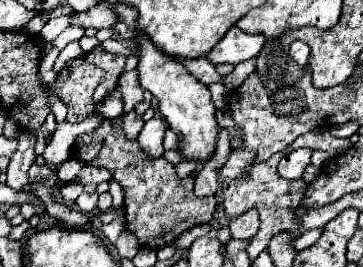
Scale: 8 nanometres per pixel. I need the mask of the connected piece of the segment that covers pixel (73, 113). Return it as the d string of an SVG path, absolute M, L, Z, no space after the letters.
M82 57L68 61L68 67L72 69L70 79L64 81L62 85L56 85L52 91L68 105L66 121L74 123L94 113L92 93L96 85L104 79L104 71L96 65L90 65Z

